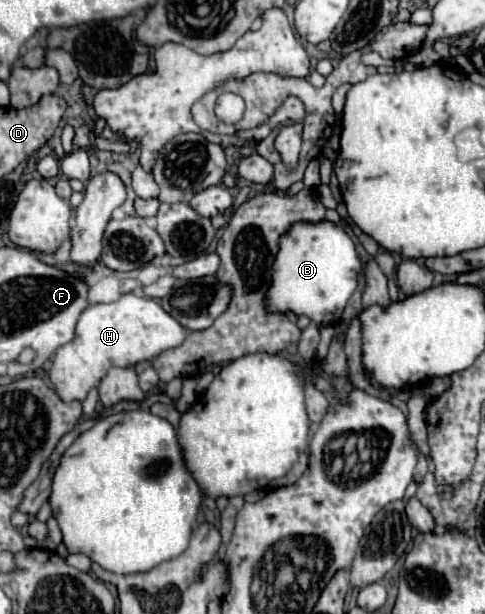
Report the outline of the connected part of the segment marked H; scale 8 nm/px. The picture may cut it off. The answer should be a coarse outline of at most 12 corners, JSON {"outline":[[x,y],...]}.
{"outline":[[139,294],[89,306],[53,356],[61,400],[151,360],[185,328]]}

